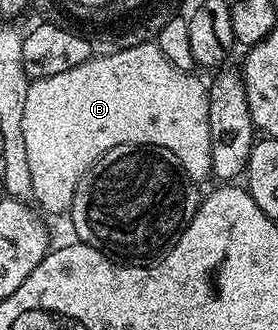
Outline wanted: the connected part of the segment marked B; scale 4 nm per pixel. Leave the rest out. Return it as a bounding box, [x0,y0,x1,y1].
[22,39,212,214]

